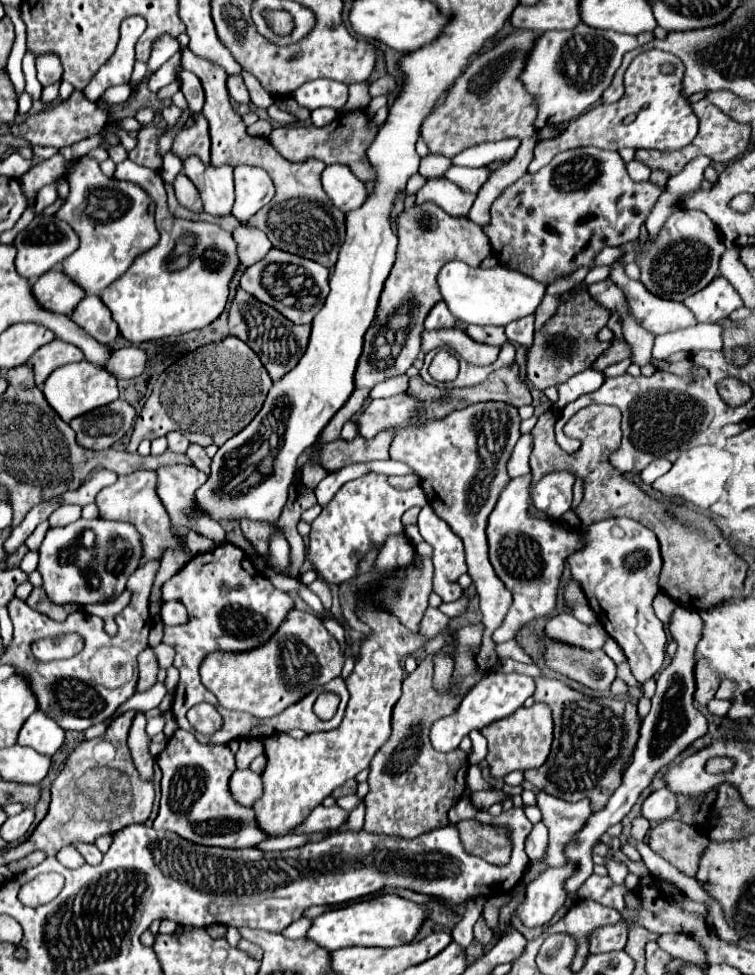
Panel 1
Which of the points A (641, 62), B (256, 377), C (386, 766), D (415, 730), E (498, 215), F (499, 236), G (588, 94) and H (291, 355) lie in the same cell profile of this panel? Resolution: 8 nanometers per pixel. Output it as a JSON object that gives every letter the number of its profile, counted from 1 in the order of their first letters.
{"A":1,"B":2,"C":3,"D":3,"E":4,"F":4,"G":5,"H":6}

